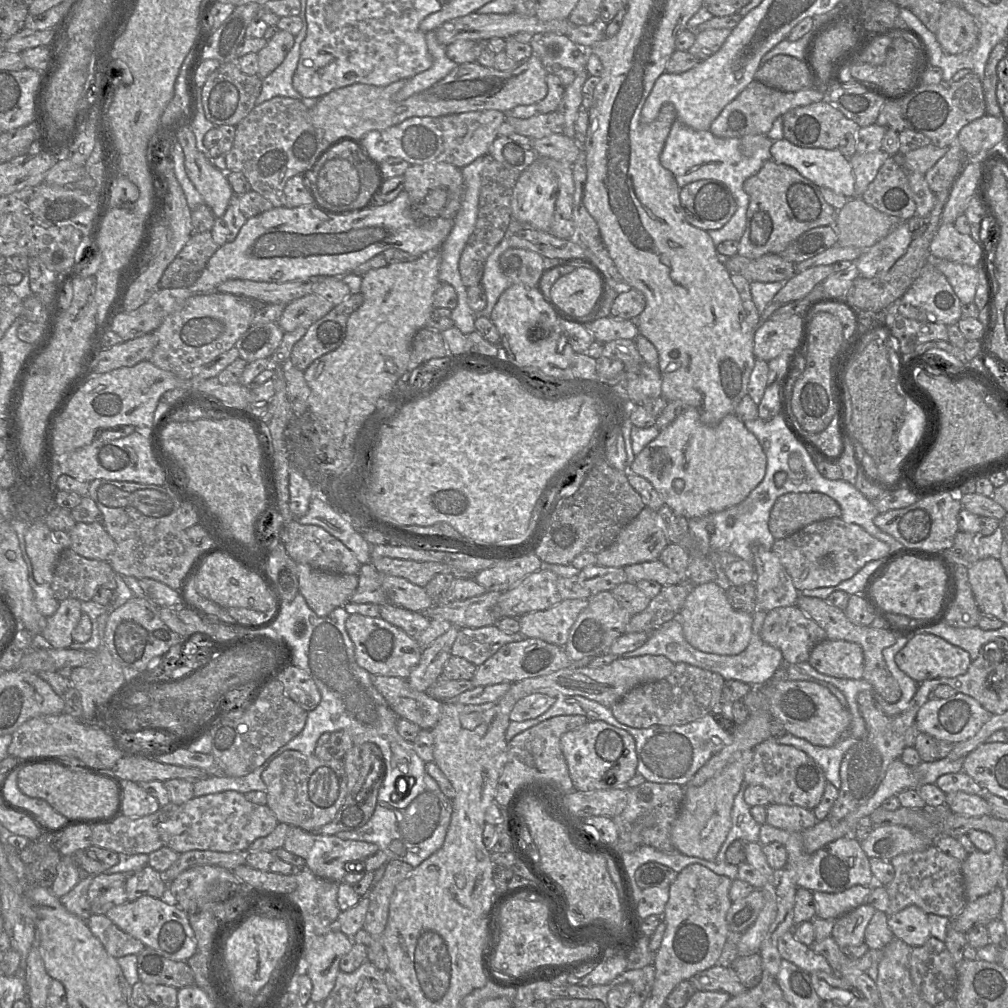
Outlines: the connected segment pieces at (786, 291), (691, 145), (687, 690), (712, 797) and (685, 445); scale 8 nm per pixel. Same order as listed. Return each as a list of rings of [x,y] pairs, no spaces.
[[[823,265],[795,273],[784,282],[773,301],[787,304],[806,297],[817,285],[834,273],[831,265]]]
[[[676,119],[660,155],[661,165],[673,173],[680,188],[698,180],[712,179],[724,183],[730,189],[737,203],[736,212],[721,229],[706,231],[715,246],[726,240],[740,241],[746,227],[749,206],[749,196],[743,189],[743,183],[756,175],[767,161],[772,160],[770,147],[774,141],[768,137],[766,143],[751,157],[741,153],[740,141],[740,138],[716,137],[710,130],[694,130]]]
[[[679,662],[669,676],[634,687],[610,709],[620,723],[637,729],[653,725],[684,725],[716,712],[725,681],[718,673]]]
[[[748,750],[701,786],[685,787],[684,800],[670,833],[671,842],[679,853],[707,861],[715,860],[730,831],[734,798],[744,782],[745,769],[753,755],[754,750]]]
[[[685,406],[682,413],[635,456],[629,472],[647,479],[664,504],[691,519],[720,512],[742,502],[764,478],[766,464],[766,454],[758,439],[734,413],[726,415],[717,425],[709,426],[700,420],[695,407]]]

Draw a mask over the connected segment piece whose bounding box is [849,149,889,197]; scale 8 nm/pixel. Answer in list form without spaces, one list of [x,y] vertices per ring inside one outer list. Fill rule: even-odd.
[[[882,149],[870,153],[855,153],[849,162],[855,176],[855,197],[861,197],[874,180],[889,155]]]

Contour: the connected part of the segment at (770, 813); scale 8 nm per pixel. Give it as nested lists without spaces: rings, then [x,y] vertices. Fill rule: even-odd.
[[[770,804],[766,807],[769,825],[789,832],[803,832],[819,822],[812,810],[800,806]]]

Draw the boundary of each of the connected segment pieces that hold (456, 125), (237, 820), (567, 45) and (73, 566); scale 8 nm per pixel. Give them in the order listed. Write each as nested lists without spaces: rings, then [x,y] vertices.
[[[498,110],[464,112],[438,117],[411,117],[387,129],[370,131],[359,142],[370,158],[380,162],[390,157],[399,157],[410,165],[446,162],[462,169],[489,153],[492,143],[498,137],[499,127],[505,122],[505,117],[506,114]]]
[[[224,791],[193,797],[186,803],[164,810],[164,820],[158,824],[163,846],[178,854],[192,850],[234,852],[247,851],[256,839],[269,835],[278,825],[272,810],[248,801],[236,791]]]
[[[553,32],[538,33],[529,42],[548,74],[557,75],[564,86],[570,85],[586,69],[587,51],[567,35]]]
[[[64,549],[60,554],[50,584],[58,602],[65,599],[91,601],[98,588],[115,591],[115,571],[107,561],[92,560]]]

